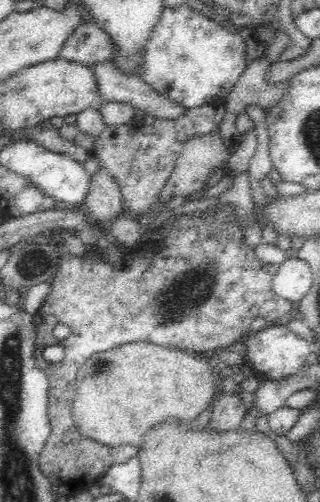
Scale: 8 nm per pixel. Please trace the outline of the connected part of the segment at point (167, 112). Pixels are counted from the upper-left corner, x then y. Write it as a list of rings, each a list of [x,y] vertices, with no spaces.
[[[111,61],[90,64],[98,86],[99,103],[125,102],[139,108],[146,114],[159,119],[175,119],[185,115],[187,108],[172,103],[161,93],[155,92],[141,77],[127,75],[123,69],[117,69]]]

